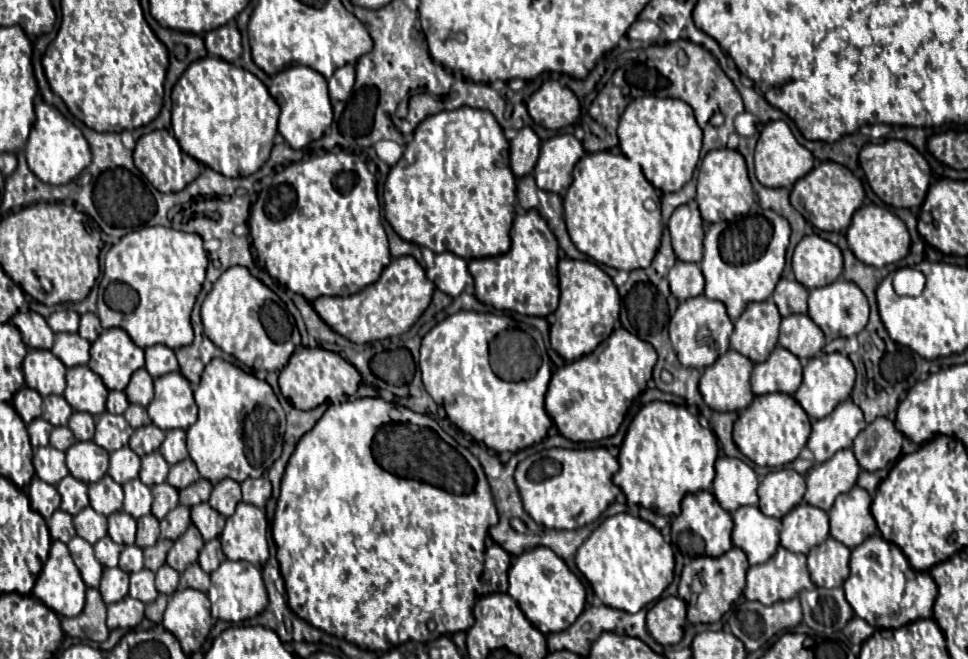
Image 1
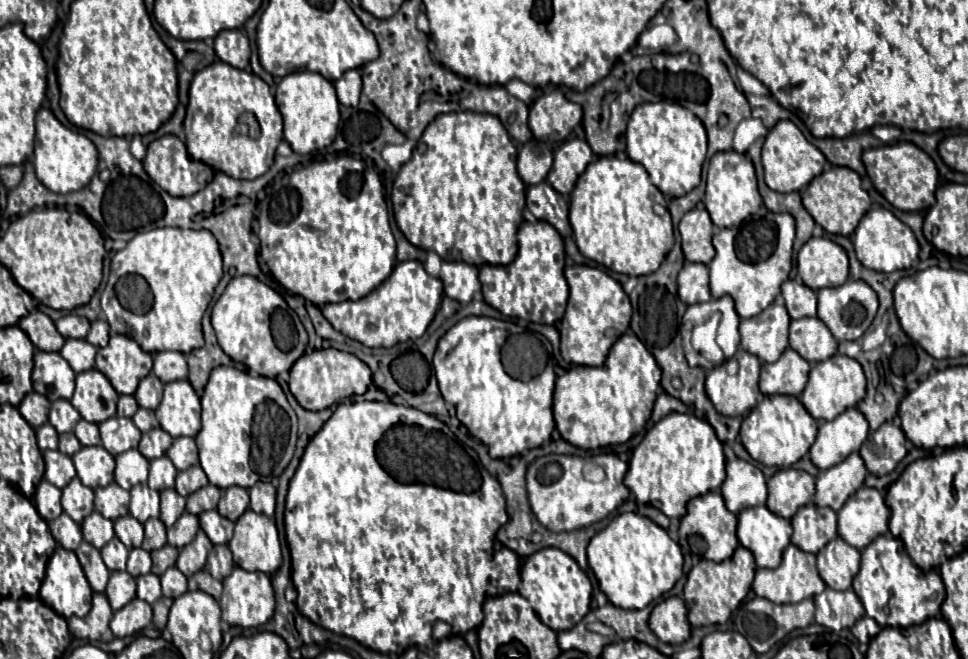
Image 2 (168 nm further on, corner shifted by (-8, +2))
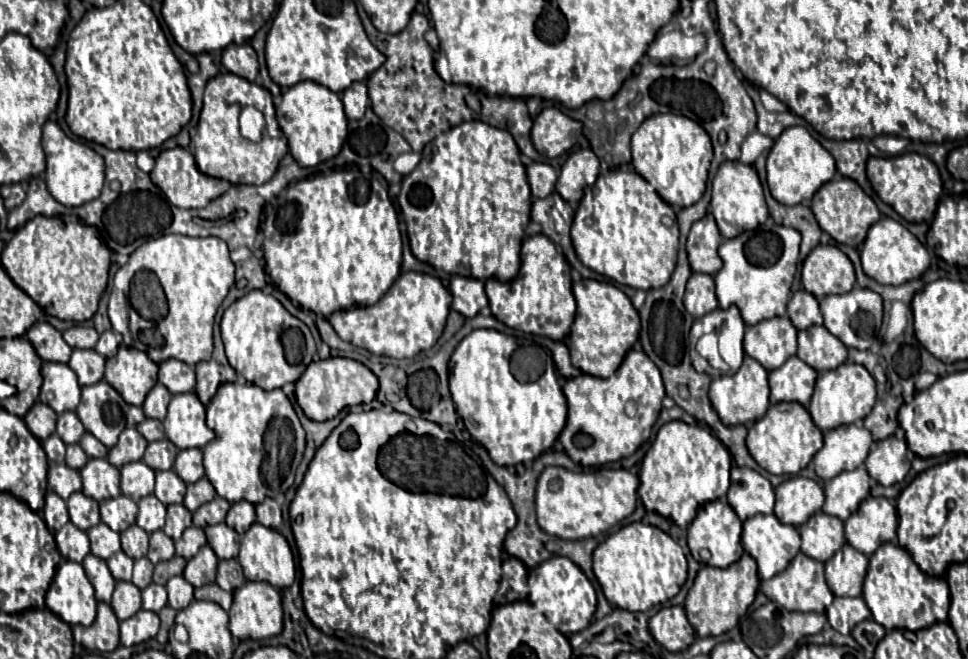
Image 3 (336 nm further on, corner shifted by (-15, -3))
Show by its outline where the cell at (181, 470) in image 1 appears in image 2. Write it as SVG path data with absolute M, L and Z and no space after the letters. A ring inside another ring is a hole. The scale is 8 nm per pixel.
M198 464L190 466L188 470L178 472L178 476L176 476L176 492L180 492L180 496L188 496L188 494L204 488L206 484L208 484L208 478Z

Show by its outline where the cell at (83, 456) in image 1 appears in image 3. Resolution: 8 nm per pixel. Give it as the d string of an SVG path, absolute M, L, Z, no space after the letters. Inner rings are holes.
M89 459L85 467L79 471L83 479L83 493L93 497L95 501L103 501L107 497L117 497L119 489L119 469L111 465L107 459Z

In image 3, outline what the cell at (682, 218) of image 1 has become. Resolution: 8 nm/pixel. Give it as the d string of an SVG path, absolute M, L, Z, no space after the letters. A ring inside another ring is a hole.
M707 213L689 231L687 255L689 255L691 269L697 273L715 275L723 265L721 257L717 255L719 243L721 243L721 233L719 233L711 213Z

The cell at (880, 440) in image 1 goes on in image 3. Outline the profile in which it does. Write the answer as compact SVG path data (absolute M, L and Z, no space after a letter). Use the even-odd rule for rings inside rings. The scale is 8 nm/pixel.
M895 435L877 441L869 457L865 459L865 467L869 475L885 487L903 481L911 467L911 455L907 443L903 439L897 439Z

